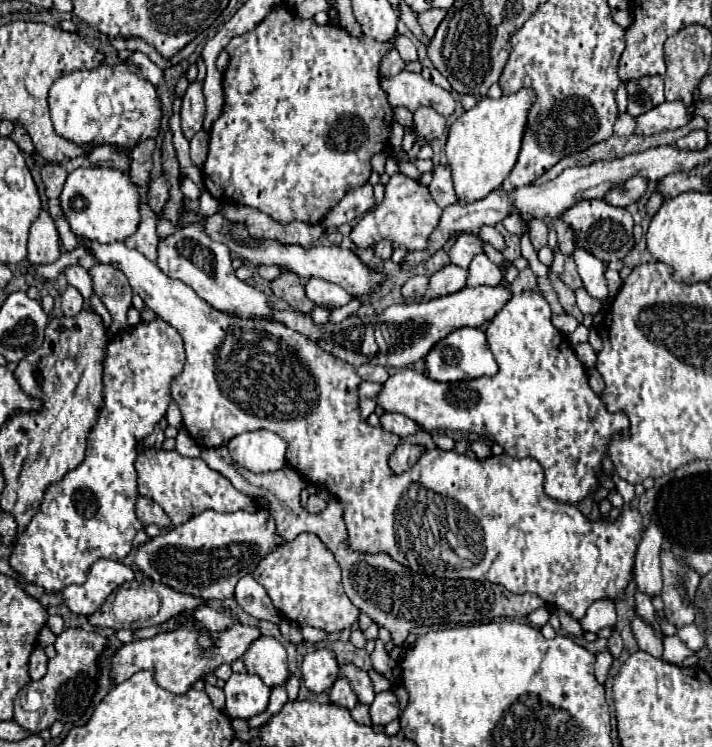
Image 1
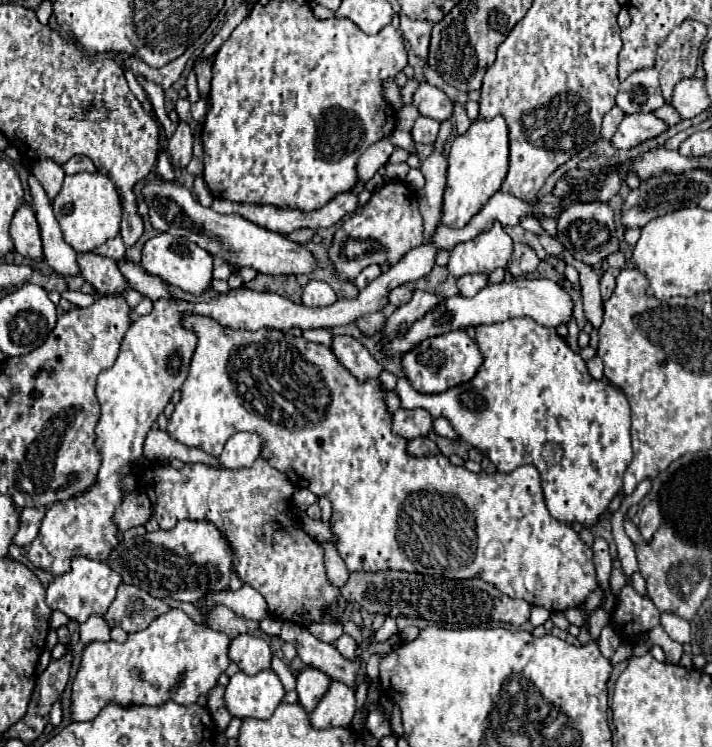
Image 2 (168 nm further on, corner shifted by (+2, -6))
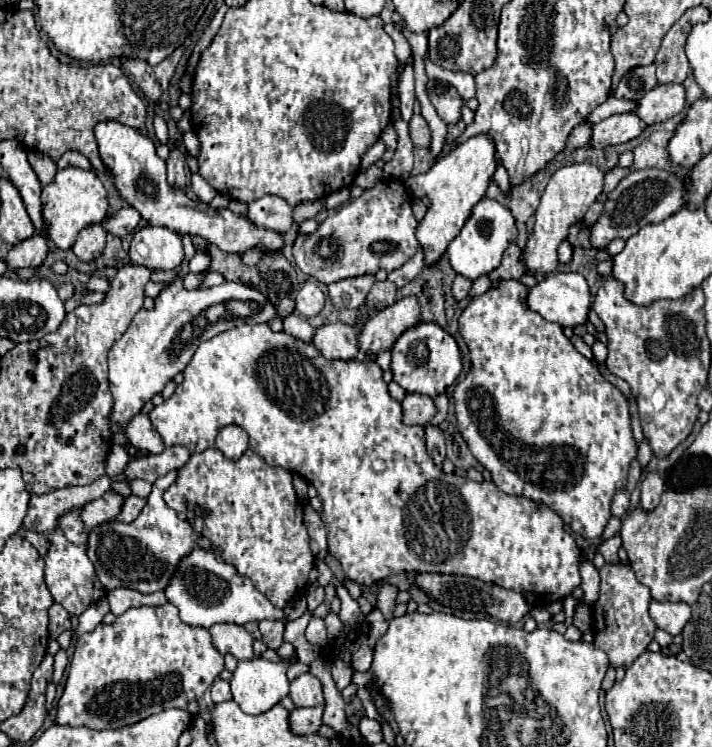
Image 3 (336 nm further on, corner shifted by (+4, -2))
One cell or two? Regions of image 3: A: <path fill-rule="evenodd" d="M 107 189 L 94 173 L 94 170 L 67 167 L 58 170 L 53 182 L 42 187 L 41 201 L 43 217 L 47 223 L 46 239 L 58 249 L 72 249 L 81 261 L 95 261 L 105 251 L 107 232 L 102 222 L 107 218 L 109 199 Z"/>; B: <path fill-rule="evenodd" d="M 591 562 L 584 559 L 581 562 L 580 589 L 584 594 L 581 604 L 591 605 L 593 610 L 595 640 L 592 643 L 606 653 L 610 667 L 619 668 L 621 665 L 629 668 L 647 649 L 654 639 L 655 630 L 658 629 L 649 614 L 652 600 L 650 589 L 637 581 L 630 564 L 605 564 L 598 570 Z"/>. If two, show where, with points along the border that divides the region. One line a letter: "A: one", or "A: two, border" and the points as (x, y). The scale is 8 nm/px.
A: two, border (101, 224), (98, 223), (82, 229), (76, 237), (72, 248)
B: two, border (599, 570), (598, 598), (591, 605)

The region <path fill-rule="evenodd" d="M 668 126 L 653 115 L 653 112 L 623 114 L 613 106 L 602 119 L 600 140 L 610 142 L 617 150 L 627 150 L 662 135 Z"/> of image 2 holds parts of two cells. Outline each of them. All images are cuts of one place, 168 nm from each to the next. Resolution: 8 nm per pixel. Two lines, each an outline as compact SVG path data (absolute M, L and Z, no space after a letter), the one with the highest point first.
M613 106L611 110L607 111L605 116L602 119L600 127L600 140L605 142L610 142L610 139L613 138L615 129L619 126L624 117L623 111L617 107Z
M653 112L624 114L624 117L615 129L610 144L617 150L627 150L662 135L668 126L664 121L653 115Z

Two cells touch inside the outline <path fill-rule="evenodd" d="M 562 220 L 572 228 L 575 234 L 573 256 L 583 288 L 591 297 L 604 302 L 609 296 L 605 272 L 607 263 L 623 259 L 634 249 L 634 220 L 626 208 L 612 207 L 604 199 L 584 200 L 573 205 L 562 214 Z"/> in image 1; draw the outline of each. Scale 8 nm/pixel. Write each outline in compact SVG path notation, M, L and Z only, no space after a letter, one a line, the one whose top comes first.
M604 199L579 201L569 210L565 210L562 220L572 228L578 244L606 264L623 259L634 249L634 220L631 213L626 208L612 207Z
M576 237L574 238L574 248L571 256L573 256L585 291L591 297L599 299L601 302L610 298L607 279L605 279L605 269L607 269L608 265L604 261L601 261L601 259L593 256L593 253L584 249L582 245L578 244Z

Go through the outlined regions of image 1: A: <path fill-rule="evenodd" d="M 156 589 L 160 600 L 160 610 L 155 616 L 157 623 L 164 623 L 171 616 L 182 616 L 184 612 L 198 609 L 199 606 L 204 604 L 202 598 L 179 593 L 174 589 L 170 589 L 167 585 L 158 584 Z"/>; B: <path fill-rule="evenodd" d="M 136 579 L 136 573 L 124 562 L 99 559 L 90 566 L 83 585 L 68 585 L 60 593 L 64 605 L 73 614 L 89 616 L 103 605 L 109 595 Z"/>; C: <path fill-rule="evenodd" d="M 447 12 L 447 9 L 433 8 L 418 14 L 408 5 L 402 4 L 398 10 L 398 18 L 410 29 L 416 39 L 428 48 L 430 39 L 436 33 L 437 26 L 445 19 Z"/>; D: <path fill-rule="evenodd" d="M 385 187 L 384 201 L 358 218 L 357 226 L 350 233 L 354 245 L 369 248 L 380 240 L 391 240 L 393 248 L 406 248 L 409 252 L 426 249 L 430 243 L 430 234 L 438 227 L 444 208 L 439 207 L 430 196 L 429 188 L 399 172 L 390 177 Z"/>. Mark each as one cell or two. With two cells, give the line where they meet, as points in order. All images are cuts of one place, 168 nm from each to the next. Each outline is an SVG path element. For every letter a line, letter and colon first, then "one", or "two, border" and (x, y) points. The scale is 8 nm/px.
A: one
B: one
C: two, border (418, 14), (417, 22), (429, 40)
D: one

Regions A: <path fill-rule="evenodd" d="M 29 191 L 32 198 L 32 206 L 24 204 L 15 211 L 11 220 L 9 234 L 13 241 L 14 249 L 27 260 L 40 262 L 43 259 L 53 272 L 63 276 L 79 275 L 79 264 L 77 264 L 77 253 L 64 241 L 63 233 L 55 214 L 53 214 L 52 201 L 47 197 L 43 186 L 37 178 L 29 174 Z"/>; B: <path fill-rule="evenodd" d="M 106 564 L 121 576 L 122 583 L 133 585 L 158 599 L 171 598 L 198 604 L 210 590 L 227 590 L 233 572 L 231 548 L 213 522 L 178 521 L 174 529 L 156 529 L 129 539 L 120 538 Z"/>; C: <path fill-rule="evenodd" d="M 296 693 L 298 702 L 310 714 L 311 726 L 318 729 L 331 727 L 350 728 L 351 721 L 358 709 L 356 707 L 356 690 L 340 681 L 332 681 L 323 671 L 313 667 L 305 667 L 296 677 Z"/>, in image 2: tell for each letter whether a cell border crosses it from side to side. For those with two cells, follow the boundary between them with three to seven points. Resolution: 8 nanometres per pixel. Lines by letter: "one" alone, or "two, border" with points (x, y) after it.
A: two, border (32, 206), (38, 225), (42, 256), (44, 258)
B: one
C: two, border (333, 681), (320, 698), (310, 714)

